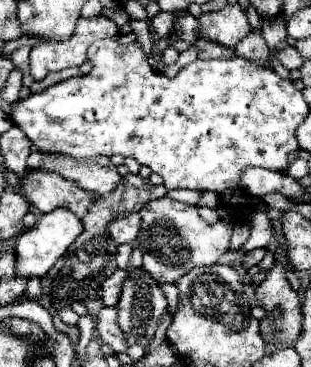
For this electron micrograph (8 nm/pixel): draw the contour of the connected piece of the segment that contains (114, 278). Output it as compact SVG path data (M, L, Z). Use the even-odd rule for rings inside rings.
M114 272L104 284L102 284L102 302L106 306L116 306L120 292L122 292L122 282L126 278L126 272Z

